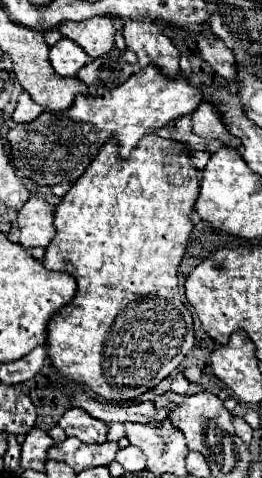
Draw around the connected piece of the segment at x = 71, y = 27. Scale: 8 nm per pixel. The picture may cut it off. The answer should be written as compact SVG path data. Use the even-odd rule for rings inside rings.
M92 17L86 21L66 21L58 25L60 33L78 43L92 59L106 55L114 47L116 27L108 17Z

